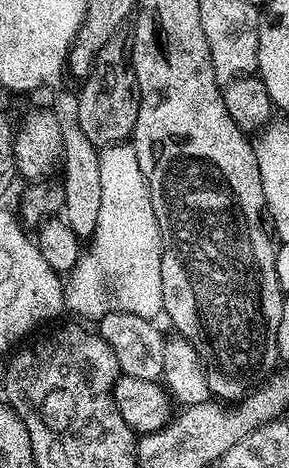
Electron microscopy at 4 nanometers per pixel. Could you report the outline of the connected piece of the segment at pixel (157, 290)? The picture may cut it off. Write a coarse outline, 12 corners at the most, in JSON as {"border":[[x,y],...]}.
{"border":[[133,144],[104,146],[99,219],[64,286],[93,319],[163,313],[161,228]]}

